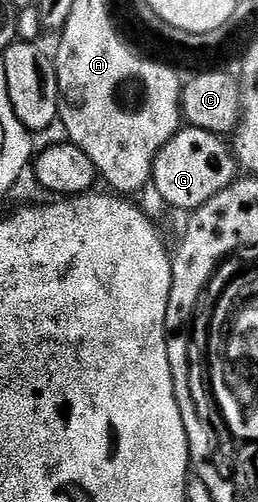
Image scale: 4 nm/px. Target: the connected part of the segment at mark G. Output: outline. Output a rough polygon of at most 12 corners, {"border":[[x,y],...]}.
{"border":[[181,128],[156,154],[151,184],[193,211],[238,177],[223,136]]}

